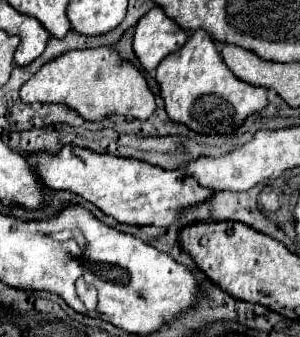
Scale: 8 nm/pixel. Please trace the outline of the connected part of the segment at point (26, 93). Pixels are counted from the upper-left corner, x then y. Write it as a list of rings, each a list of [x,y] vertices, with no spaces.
[[[111,47],[75,49],[75,51],[67,51],[67,53],[59,55],[59,59],[45,63],[21,87],[21,99],[25,103],[65,103],[65,105],[73,107],[87,121],[99,121],[107,115],[125,115],[125,117],[135,117],[135,119],[147,119],[155,111],[155,95],[149,91],[143,73],[131,61],[123,61],[117,55],[117,51]]]

